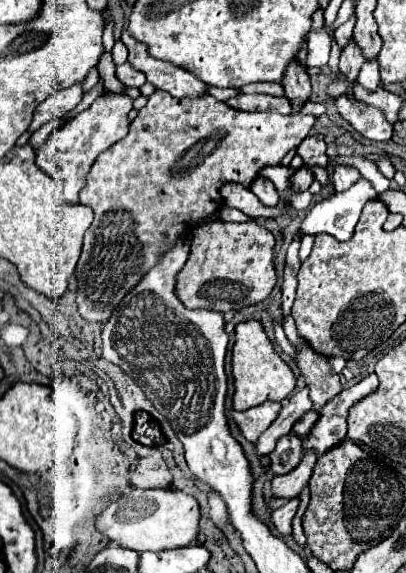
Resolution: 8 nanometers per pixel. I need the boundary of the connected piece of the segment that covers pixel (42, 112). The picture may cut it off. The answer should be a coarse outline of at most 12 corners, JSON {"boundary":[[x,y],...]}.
{"boundary":[[81,85],[57,91],[37,109],[29,131],[63,119],[83,97]]}

